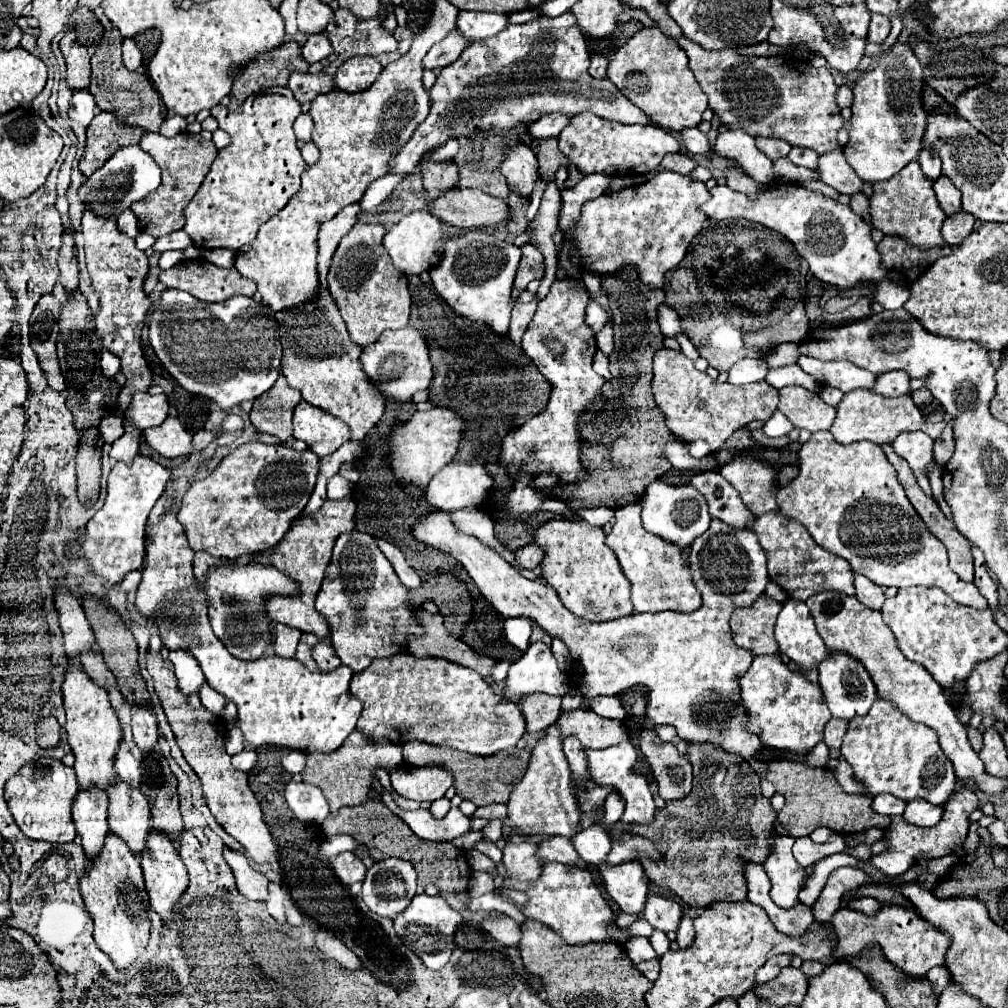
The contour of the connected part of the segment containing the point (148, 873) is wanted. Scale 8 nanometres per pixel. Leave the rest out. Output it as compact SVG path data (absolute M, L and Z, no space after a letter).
M151 829L147 843L145 843L145 849L141 851L141 869L143 869L145 887L149 893L151 907L159 913L159 917L163 921L169 923L171 913L173 913L173 905L181 899L183 891L187 889L187 869L179 857L179 851L175 849L173 841L169 837L165 837L163 833Z

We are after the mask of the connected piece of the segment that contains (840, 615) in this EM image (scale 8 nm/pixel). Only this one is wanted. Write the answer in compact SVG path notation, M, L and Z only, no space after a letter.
M839 591L817 593L807 599L807 607L815 619L821 639L827 645L827 651L845 651L855 655L855 659L867 665L867 671L871 673L871 679L877 685L877 695L881 699L893 701L911 721L921 721L939 733L941 749L955 765L957 779L973 779L979 791L987 795L1001 795L1007 789L1007 779L993 777L985 771L983 761L967 741L965 725L959 723L955 709L949 705L947 697L941 691L941 685L931 677L931 673L927 673L923 665L907 661L905 655L899 651L891 629L881 617L881 611L869 609L855 597L843 595Z

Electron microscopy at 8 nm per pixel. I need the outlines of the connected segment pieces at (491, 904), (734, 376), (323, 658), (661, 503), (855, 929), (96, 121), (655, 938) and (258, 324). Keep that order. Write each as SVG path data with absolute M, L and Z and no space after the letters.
M486 893L479 897L471 898L471 902L474 902L475 913L479 911L498 910L512 917L519 924L527 921L526 916L512 903L496 897L493 893Z
M741 359L729 369L729 383L753 383L765 379L769 367L765 359Z
M325 641L313 647L313 659L317 661L319 671L325 671L325 673L327 673L327 671L333 671L333 669L337 669L337 667L341 665L339 657L337 657L335 651L331 649L331 645L325 643Z
M657 479L645 489L645 495L639 503L643 507L643 527L671 543L677 543L679 547L689 547L695 541L695 537L707 531L711 521L711 515L707 511L707 499L689 483L669 485Z
M881 903L879 913L873 917L849 907L841 907L833 915L831 925L835 927L839 941L837 945L839 957L857 955L869 943L877 943L885 951L887 961L899 965L905 973L915 973L915 977L925 977L931 967L943 965L945 953L951 947L951 937L947 937L943 931L925 921L917 911L911 911L905 905Z
M107 111L97 113L87 127L87 145L79 161L81 173L91 177L107 159L111 159L113 153L129 145L139 145L143 133L143 129L127 125Z
M653 931L653 935L649 937L649 943L653 945L653 949L657 951L657 955L661 957L661 955L665 955L667 951L669 951L669 939L667 939L667 935L663 933L663 931Z
M167 289L161 295L161 303L155 313L151 313L149 341L163 363L163 367L177 379L177 383L197 395L213 399L219 407L229 409L249 399L257 399L273 387L281 373L283 347L277 335L279 323L269 305L255 301L253 297L237 295L223 303L203 303L193 295L177 289Z

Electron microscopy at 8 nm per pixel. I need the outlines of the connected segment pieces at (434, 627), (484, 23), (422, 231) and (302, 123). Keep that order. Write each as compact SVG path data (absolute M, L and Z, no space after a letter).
M419 611L419 621L425 629L425 635L419 637L419 641L411 641L411 653L413 655L447 659L451 663L457 663L457 665L463 665L463 667L477 671L485 679L491 677L491 669L497 661L491 657L475 653L467 643L453 637L443 627L443 615L441 613L433 615L427 611Z
M463 13L459 19L459 31L467 41L487 39L501 33L507 27L507 15L503 13Z
M423 209L413 211L391 225L383 237L383 245L397 269L401 269L405 275L421 275L425 269L431 269L439 263L439 245L443 237L447 237L445 225L435 221L435 217L431 217L431 213Z
M301 113L295 121L295 135L299 143L305 143L311 139L311 129L313 129L313 119L307 113Z

